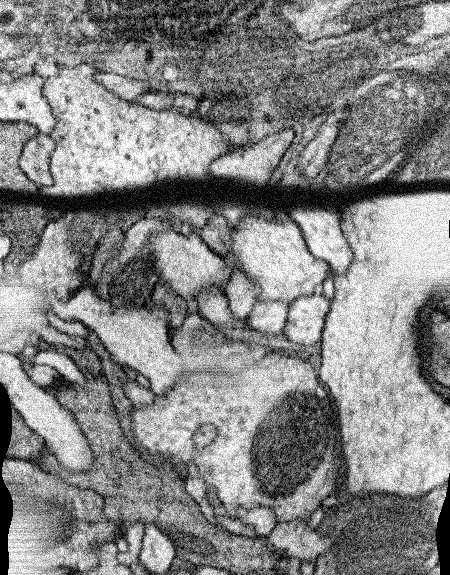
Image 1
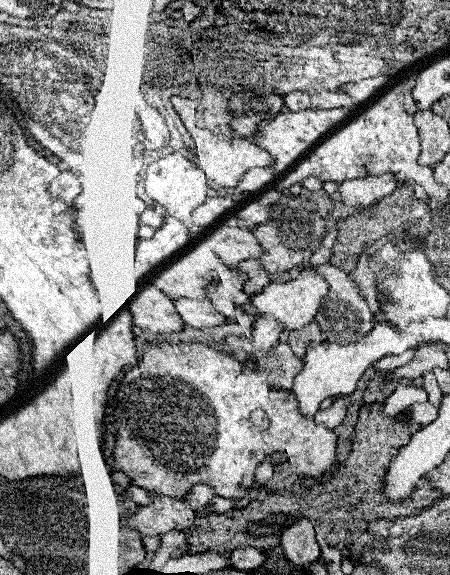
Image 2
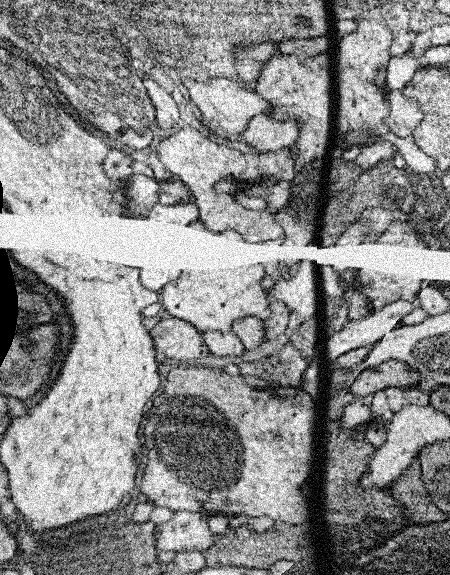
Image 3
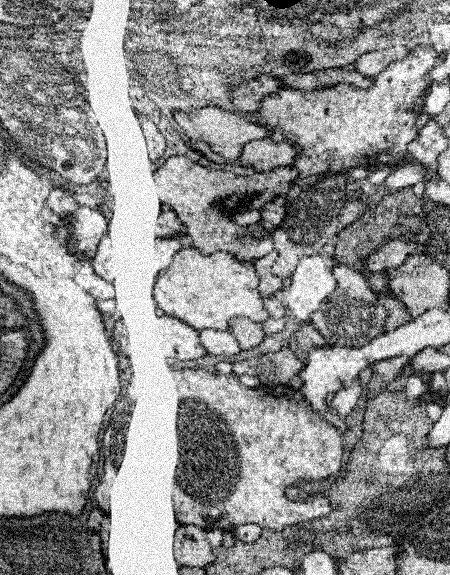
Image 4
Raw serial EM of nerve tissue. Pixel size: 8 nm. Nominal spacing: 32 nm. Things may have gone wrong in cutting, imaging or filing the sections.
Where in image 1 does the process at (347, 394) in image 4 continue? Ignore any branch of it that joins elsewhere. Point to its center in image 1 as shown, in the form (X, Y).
(137, 395)

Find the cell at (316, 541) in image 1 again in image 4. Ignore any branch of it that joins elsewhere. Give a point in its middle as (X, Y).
(189, 548)

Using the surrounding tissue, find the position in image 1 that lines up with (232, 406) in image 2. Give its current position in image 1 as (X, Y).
(237, 422)

